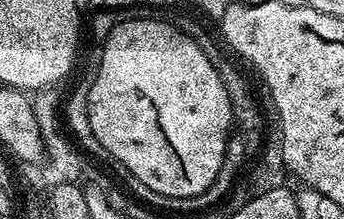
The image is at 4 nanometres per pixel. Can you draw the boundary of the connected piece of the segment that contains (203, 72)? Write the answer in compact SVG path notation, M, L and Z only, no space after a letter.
M133 19L131 22L121 23L113 27L111 33L102 43L99 65L95 69L92 89L88 95L89 123L92 125L93 135L97 135L97 143L101 143L104 154L112 157L119 165L124 165L136 178L138 184L157 191L157 195L170 197L188 197L201 195L217 179L223 166L223 156L227 154L227 142L233 133L233 118L231 115L231 100L229 92L221 81L214 65L205 57L205 53L189 36L181 32L170 20L154 21L153 19Z

